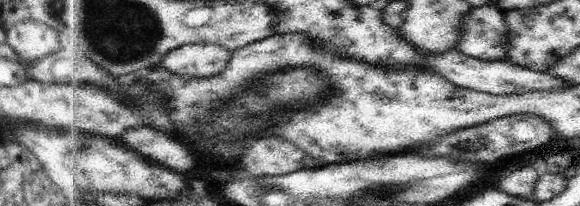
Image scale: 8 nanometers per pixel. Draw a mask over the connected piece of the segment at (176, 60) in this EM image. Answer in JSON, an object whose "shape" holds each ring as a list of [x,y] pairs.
{"shape":[[[192,44],[170,52],[159,68],[168,68],[181,77],[210,78],[226,72],[234,58],[231,49],[220,44]]]}

